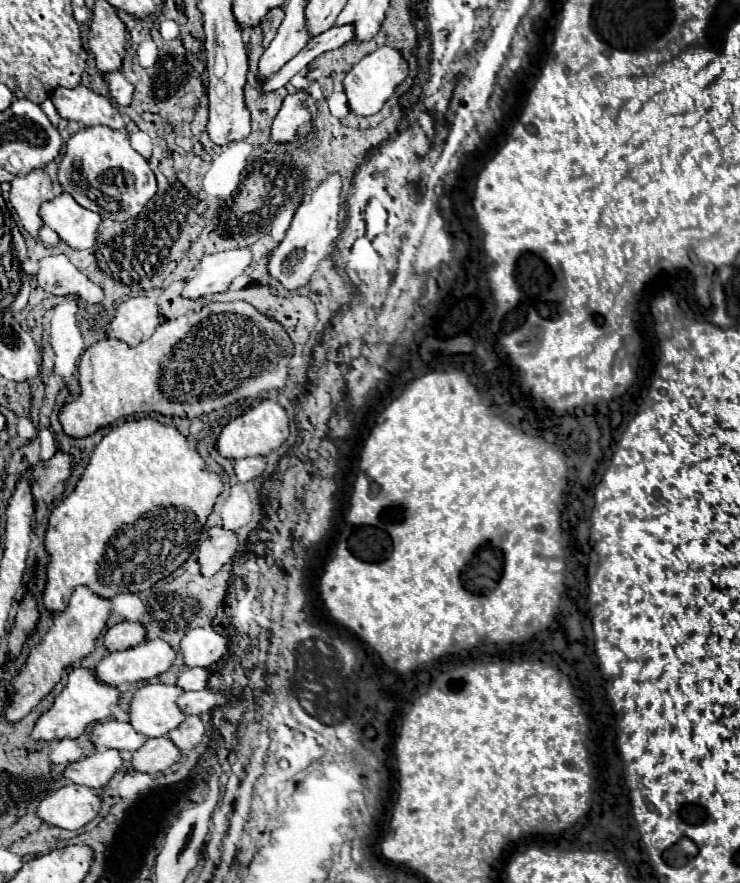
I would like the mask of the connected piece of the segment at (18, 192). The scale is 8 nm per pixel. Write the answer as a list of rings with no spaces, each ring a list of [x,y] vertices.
[[[33,169],[23,177],[15,177],[11,181],[9,201],[19,215],[21,225],[31,233],[37,235],[43,221],[39,217],[41,203],[53,199],[51,191],[51,177],[43,169]]]

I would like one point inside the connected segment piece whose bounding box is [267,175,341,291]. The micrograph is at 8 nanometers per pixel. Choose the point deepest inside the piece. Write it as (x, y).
(310, 239)

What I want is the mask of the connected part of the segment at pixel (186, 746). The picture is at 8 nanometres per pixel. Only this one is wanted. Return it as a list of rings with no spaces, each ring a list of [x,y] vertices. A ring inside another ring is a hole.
[[[191,715],[177,729],[173,729],[171,733],[167,733],[167,737],[175,743],[175,747],[179,751],[185,753],[185,751],[191,751],[193,747],[199,745],[203,733],[205,733],[205,725],[203,725],[201,717]]]

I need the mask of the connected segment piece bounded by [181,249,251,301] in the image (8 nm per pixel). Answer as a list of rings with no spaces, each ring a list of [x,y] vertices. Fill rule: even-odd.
[[[233,249],[217,255],[205,255],[195,267],[195,275],[191,275],[181,291],[181,297],[197,301],[205,295],[215,295],[227,291],[229,283],[245,271],[251,263],[249,249]]]

